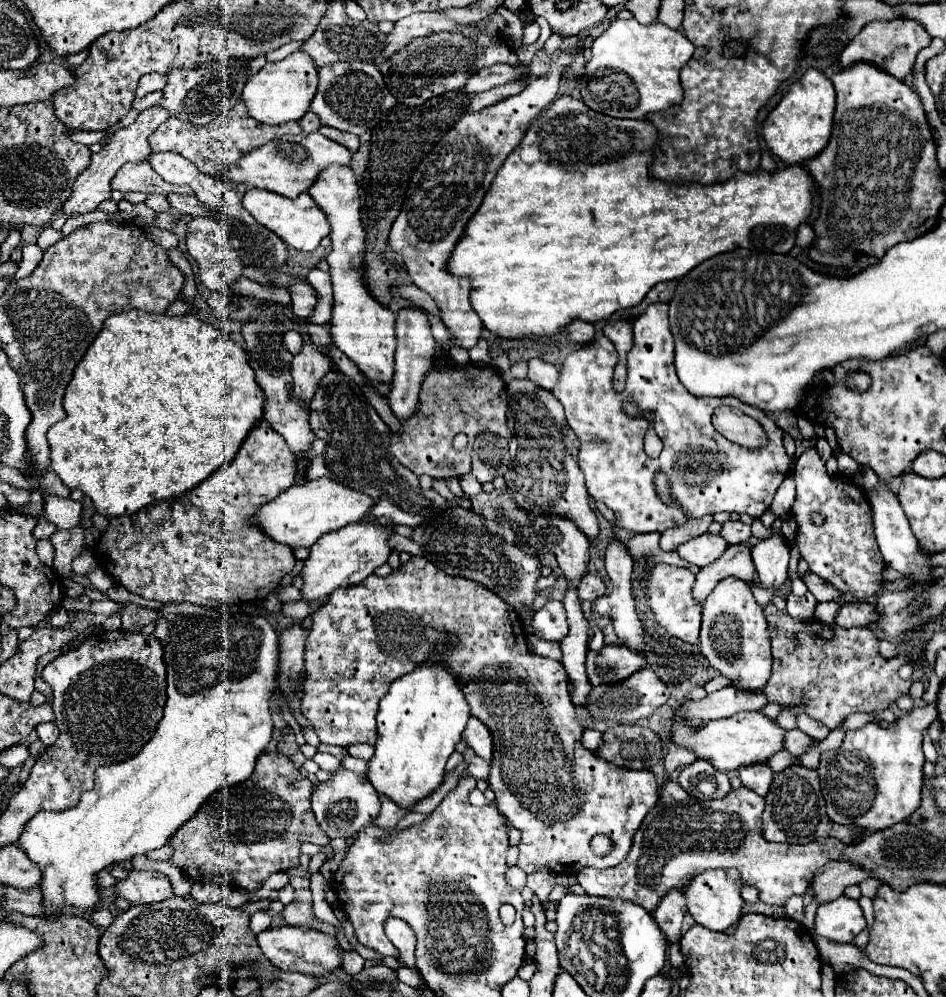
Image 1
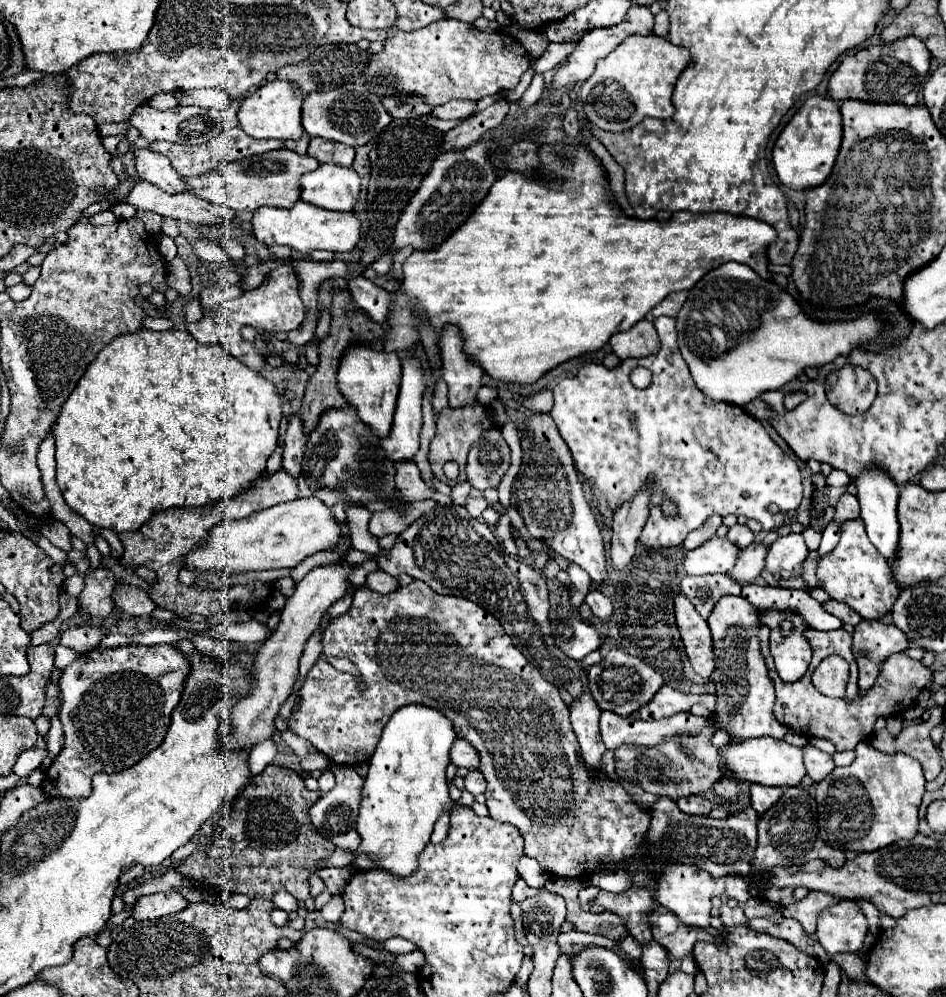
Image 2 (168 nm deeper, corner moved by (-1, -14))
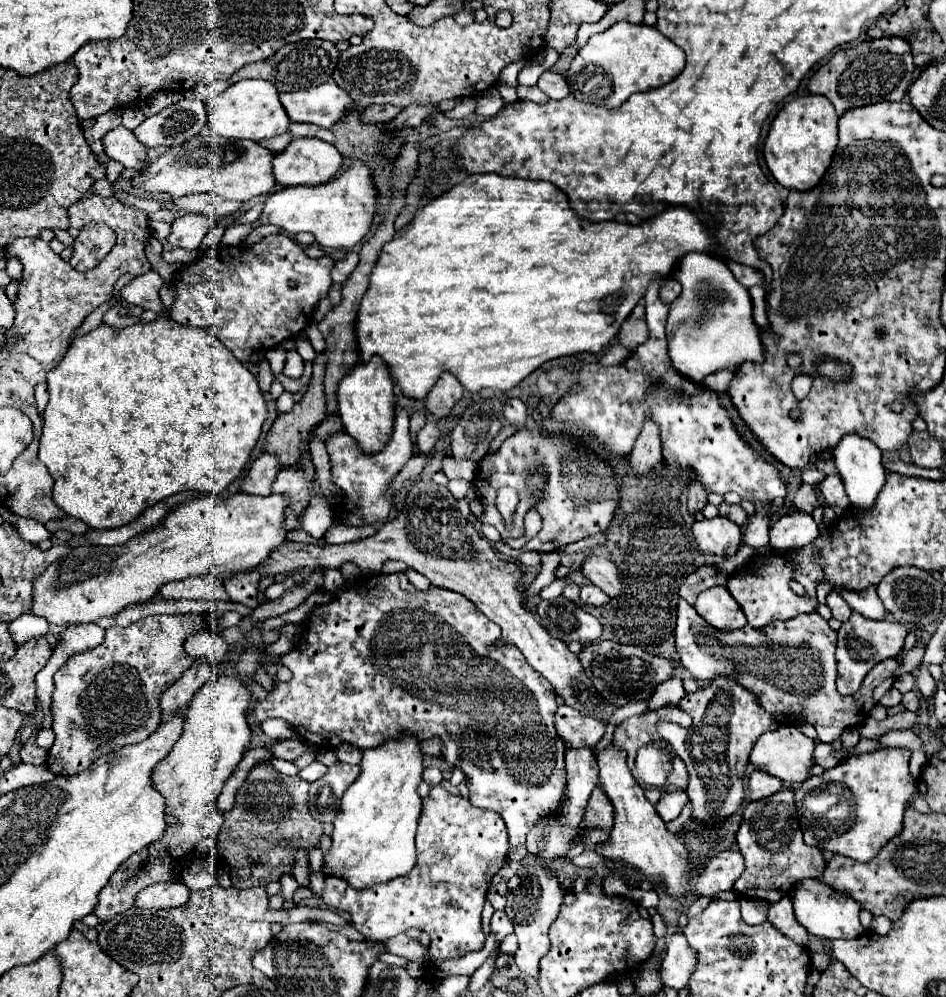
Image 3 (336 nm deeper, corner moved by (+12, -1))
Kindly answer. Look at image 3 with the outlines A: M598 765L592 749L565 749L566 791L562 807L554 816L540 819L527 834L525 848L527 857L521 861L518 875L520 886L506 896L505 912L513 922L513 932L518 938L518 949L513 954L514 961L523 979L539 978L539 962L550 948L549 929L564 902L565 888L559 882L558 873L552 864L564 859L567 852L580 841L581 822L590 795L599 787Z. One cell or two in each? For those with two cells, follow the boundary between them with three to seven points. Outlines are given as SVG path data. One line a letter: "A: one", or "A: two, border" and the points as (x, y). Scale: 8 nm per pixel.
A: one

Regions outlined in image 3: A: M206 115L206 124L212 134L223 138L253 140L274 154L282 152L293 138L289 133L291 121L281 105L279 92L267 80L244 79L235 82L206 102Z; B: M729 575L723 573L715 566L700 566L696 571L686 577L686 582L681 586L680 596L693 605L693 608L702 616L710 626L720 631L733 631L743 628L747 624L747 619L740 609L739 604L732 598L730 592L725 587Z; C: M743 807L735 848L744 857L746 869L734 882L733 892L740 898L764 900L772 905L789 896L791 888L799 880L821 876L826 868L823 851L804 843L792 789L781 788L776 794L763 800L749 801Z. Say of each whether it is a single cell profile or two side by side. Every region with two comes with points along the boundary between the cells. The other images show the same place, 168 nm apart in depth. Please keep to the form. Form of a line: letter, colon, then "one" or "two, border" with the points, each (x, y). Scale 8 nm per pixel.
A: two, border (288, 132), (285, 131), (275, 136), (263, 138), (259, 142)
B: two, border (724, 585), (717, 584), (704, 589), (695, 598), (693, 605)
C: one

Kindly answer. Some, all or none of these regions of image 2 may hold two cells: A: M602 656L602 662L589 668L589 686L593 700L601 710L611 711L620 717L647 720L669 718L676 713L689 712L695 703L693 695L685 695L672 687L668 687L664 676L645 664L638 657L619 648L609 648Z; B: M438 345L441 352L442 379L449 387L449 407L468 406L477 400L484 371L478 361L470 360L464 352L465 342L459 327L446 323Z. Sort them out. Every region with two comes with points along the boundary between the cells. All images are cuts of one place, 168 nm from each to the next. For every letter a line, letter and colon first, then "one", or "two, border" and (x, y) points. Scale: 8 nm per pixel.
A: two, border (665, 684), (643, 706), (629, 715)
B: one

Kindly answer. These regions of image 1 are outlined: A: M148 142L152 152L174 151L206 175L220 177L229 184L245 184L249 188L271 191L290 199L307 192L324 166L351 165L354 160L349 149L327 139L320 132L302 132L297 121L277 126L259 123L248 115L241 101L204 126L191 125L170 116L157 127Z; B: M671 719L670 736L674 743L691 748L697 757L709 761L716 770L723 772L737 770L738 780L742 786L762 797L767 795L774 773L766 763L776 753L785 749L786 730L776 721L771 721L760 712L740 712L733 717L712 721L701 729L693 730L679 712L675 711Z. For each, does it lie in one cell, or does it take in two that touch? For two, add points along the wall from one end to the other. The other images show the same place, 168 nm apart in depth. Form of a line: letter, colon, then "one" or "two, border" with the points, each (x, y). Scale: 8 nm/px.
A: two, border (301, 132), (277, 136), (242, 154), (235, 161), (226, 165), (220, 171), (220, 176)
B: two, border (765, 764), (747, 764), (736, 769)

